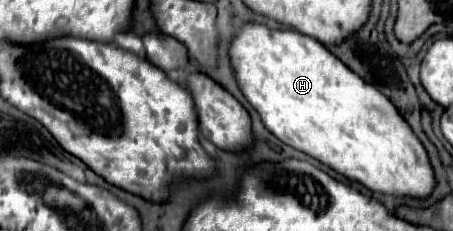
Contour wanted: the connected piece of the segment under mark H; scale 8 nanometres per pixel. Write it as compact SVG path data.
M239 24L231 44L231 60L241 92L261 114L265 128L283 144L319 160L347 180L363 184L371 192L411 196L419 200L431 196L437 180L421 140L413 134L411 126L401 118L395 106L373 84L351 72L321 42L289 30L281 32L269 30L261 24Z

